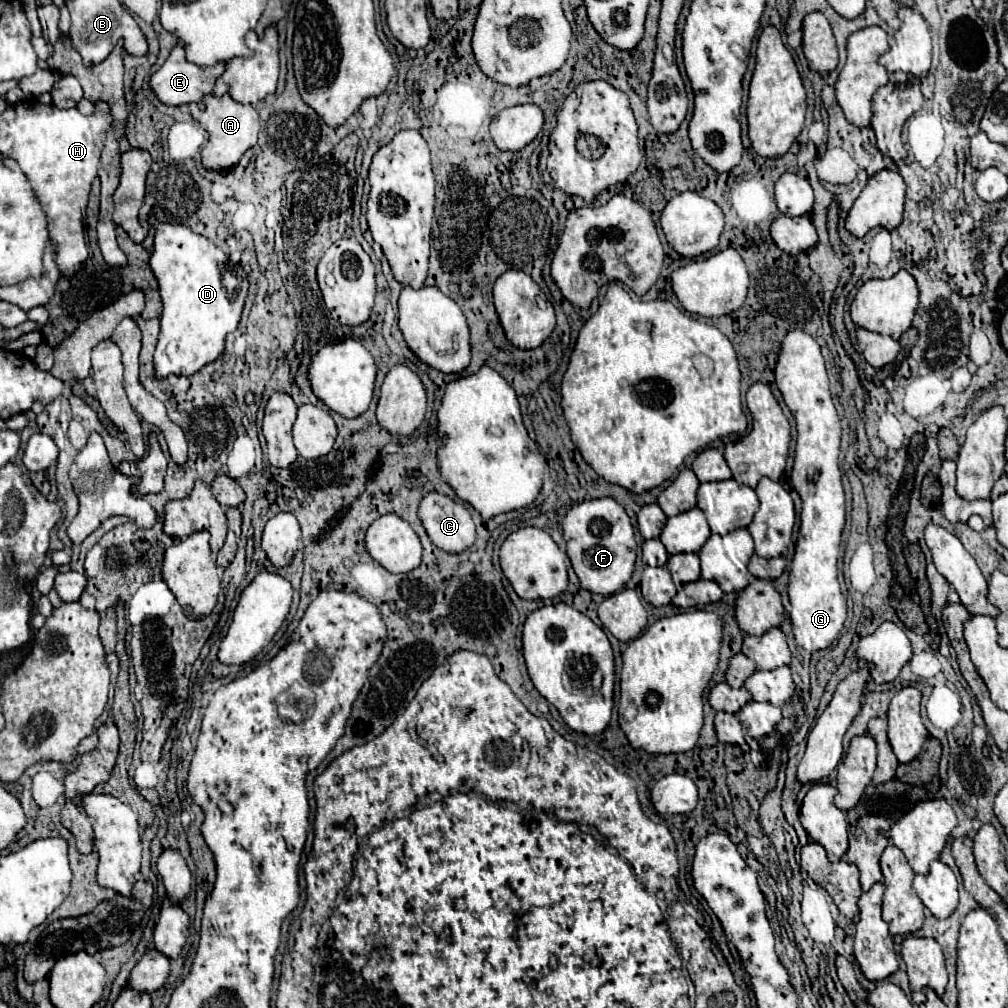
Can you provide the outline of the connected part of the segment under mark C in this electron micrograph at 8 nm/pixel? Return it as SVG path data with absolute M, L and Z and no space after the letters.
M432 491L420 501L418 517L432 543L448 553L462 553L474 543L476 531L468 509L448 495Z

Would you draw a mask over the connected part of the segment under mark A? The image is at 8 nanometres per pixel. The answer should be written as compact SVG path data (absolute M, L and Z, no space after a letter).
M206 95L202 101L204 101L204 109L200 109L196 103L190 103L192 117L208 131L208 143L202 149L202 163L208 169L216 169L216 171L234 167L240 161L240 157L258 141L258 129L260 129L258 111L252 105L236 103L230 95L224 97Z

